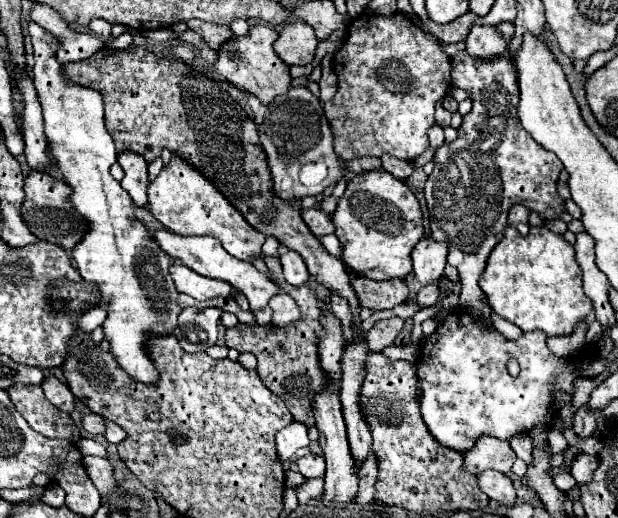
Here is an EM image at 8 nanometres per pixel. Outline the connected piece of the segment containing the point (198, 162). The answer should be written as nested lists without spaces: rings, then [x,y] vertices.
[[[128,46],[124,50],[102,48],[88,60],[64,64],[62,72],[74,84],[102,94],[106,128],[114,138],[118,154],[130,150],[144,156],[150,164],[160,158],[162,150],[170,150],[192,164],[202,176],[216,184],[224,198],[254,230],[264,236],[274,236],[282,246],[298,252],[316,282],[344,296],[356,316],[352,328],[360,328],[360,304],[350,286],[346,266],[340,258],[328,254],[320,240],[312,236],[300,216],[300,200],[286,202],[274,194],[272,174],[258,138],[258,126],[226,90],[210,78],[192,76],[186,66],[176,68],[176,58],[156,56],[140,46]]]

